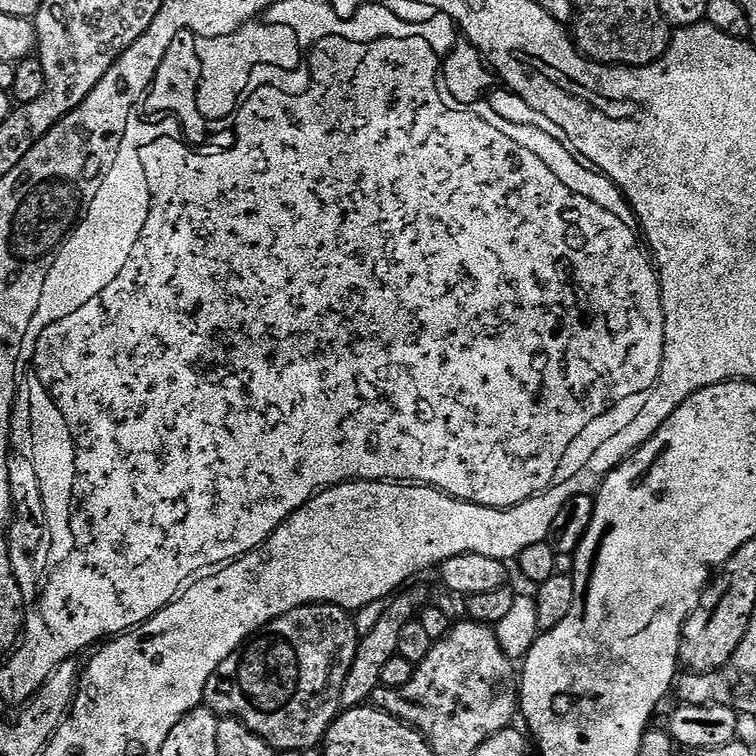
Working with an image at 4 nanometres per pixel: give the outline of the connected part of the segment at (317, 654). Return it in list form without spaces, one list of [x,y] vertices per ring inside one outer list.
[[[307,604],[306,606],[298,606],[294,610],[282,614],[277,620],[271,620],[265,628],[259,629],[255,636],[245,640],[238,650],[234,650],[230,654],[230,658],[217,663],[214,674],[210,674],[206,682],[203,707],[216,713],[217,717],[242,721],[250,730],[254,730],[254,734],[261,736],[274,750],[280,751],[281,748],[284,752],[299,754],[303,748],[316,748],[323,741],[324,735],[328,732],[328,727],[332,725],[333,720],[336,719],[341,711],[340,695],[342,694],[342,682],[346,682],[346,674],[350,674],[350,666],[354,662],[357,643],[358,635],[349,609],[339,608],[336,604]]]

